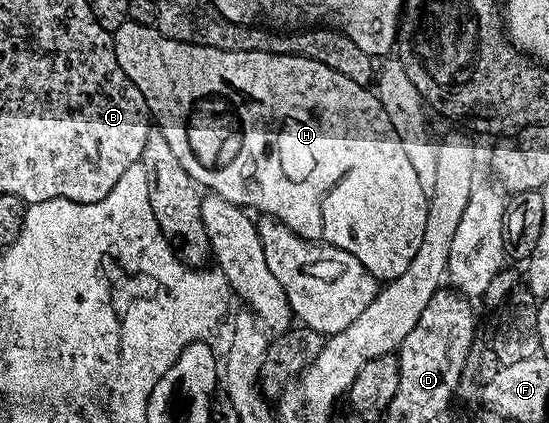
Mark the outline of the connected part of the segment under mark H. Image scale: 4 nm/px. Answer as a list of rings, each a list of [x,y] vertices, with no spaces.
[[[127,20],[120,29],[113,31],[114,51],[120,68],[124,68],[124,76],[140,88],[144,100],[148,104],[157,129],[164,132],[168,145],[176,155],[176,160],[192,176],[199,187],[209,193],[220,196],[232,204],[255,212],[262,216],[275,218],[283,222],[292,232],[310,242],[325,242],[327,246],[335,246],[344,252],[352,252],[368,272],[379,280],[398,278],[408,264],[412,264],[412,256],[420,248],[420,240],[424,240],[424,224],[426,223],[426,207],[428,200],[420,188],[420,180],[408,161],[404,152],[404,144],[400,144],[400,136],[396,136],[396,128],[392,128],[392,120],[388,120],[388,112],[380,104],[377,93],[373,89],[348,80],[348,76],[340,76],[340,72],[332,72],[324,64],[307,58],[297,58],[291,54],[269,54],[268,52],[224,52],[216,48],[204,48],[177,42],[165,38],[152,26],[141,26]]]

